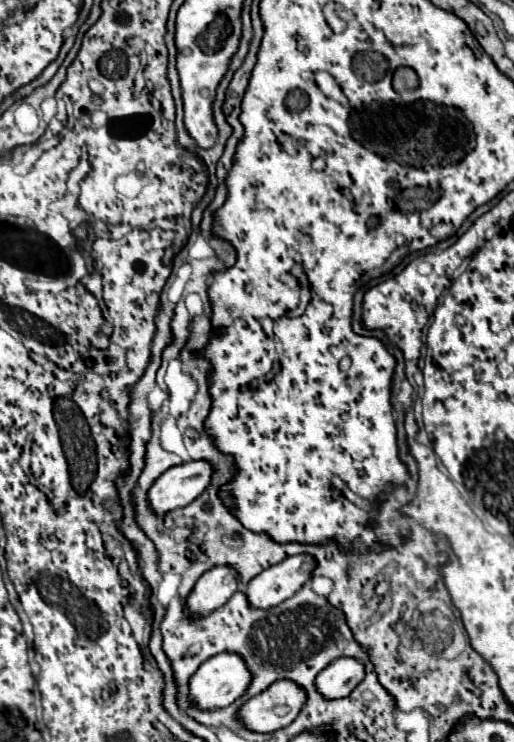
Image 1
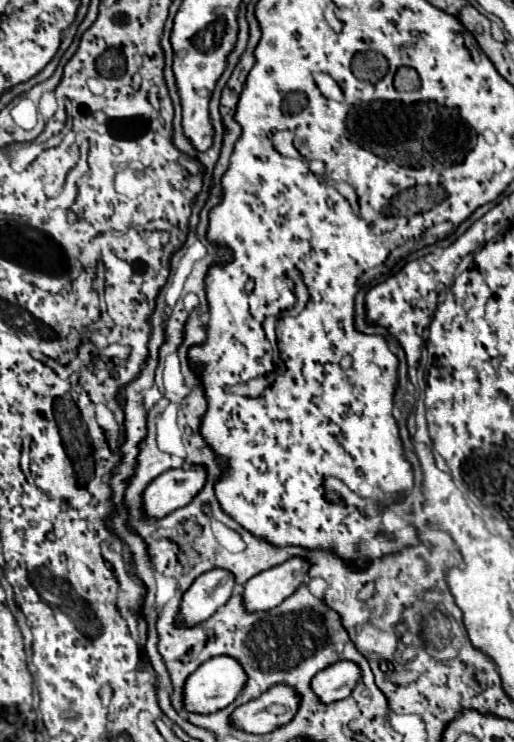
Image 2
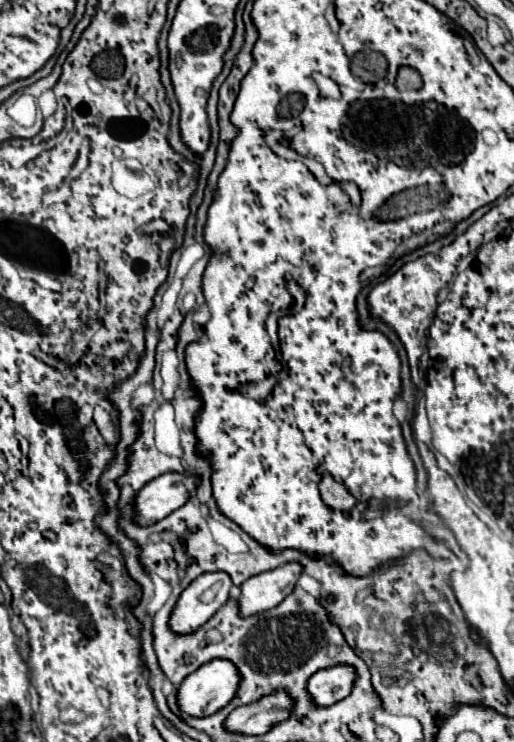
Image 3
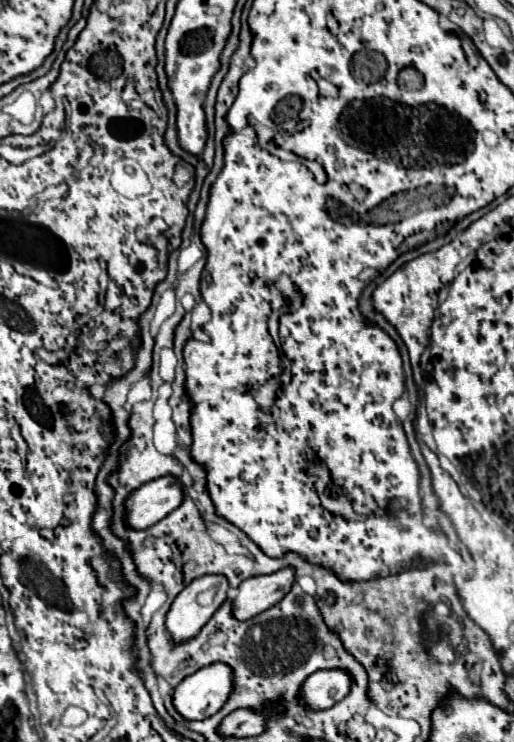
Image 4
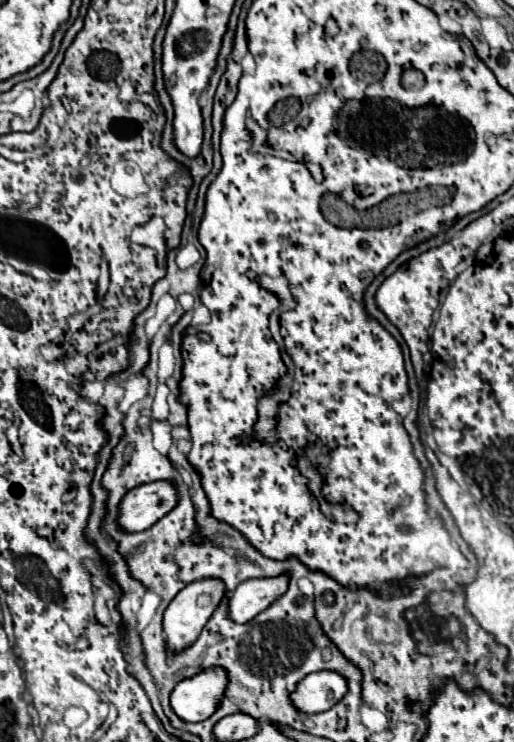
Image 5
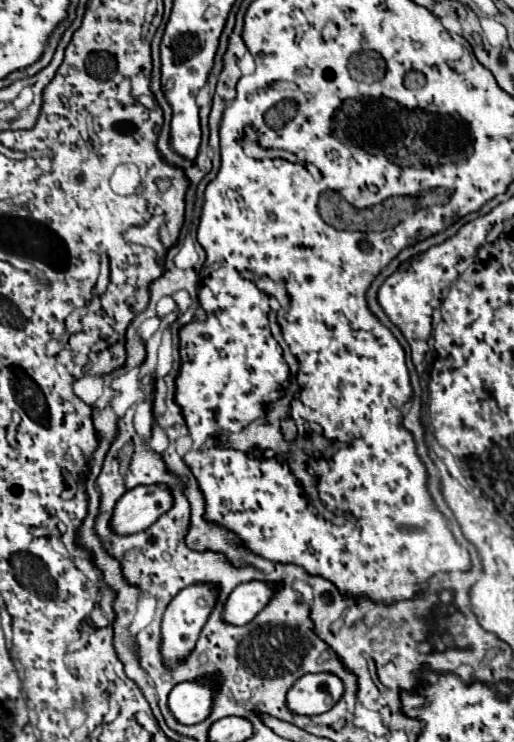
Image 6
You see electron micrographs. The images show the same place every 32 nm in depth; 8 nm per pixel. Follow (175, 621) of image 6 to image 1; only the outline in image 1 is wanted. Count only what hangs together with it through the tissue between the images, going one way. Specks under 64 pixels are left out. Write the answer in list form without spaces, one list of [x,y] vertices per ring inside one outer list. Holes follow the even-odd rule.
[[[216,566],[200,576],[192,594],[186,600],[186,606],[192,616],[206,616],[212,610],[226,604],[226,600],[236,592],[240,584],[240,576],[236,576],[234,568]]]

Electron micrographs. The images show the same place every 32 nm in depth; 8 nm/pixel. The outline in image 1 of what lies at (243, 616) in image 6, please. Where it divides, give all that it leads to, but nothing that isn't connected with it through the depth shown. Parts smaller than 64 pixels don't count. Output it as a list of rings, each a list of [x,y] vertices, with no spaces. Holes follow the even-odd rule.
[[[308,554],[290,556],[250,580],[246,594],[254,608],[272,608],[292,598],[310,578],[316,560]]]

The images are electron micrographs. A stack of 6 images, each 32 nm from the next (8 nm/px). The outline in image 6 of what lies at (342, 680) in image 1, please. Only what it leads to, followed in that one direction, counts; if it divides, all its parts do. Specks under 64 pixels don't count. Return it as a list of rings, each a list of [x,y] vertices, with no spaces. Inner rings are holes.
[[[328,672],[302,676],[288,692],[288,708],[296,714],[322,714],[330,710],[344,694],[344,684]]]

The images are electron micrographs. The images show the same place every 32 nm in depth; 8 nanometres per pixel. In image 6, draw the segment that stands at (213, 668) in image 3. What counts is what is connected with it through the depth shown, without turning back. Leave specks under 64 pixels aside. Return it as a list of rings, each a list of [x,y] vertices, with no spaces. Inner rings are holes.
[[[204,676],[204,680],[180,682],[168,696],[170,712],[182,724],[198,724],[206,720],[212,712],[212,698],[220,680],[216,676]]]

